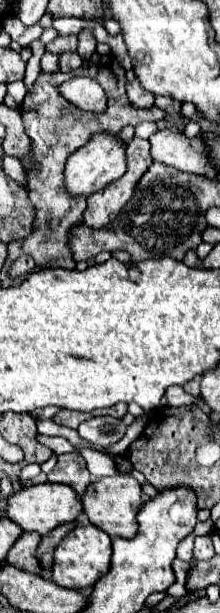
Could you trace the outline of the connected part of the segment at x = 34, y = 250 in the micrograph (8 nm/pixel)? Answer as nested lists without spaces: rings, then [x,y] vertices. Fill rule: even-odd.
[[[94,53],[88,61],[82,63],[80,69],[72,73],[40,73],[40,77],[34,83],[34,91],[24,97],[24,103],[20,107],[24,129],[28,137],[32,139],[32,151],[34,151],[34,161],[40,169],[38,175],[30,173],[28,175],[28,195],[30,201],[36,207],[36,221],[34,221],[34,231],[30,239],[22,241],[22,247],[18,253],[26,253],[30,249],[30,255],[36,259],[36,267],[62,267],[62,269],[74,269],[76,263],[72,261],[70,249],[68,249],[68,231],[80,221],[82,211],[86,209],[86,199],[70,199],[68,195],[62,195],[62,167],[68,159],[70,153],[74,153],[78,147],[86,145],[94,133],[118,133],[126,125],[140,125],[142,121],[158,121],[166,117],[166,113],[158,107],[150,109],[136,109],[128,103],[126,95],[116,95],[116,73],[124,73],[122,65],[110,57],[110,55],[98,55]],[[72,77],[94,77],[100,87],[106,91],[108,97],[108,107],[104,113],[88,113],[78,107],[74,107],[70,101],[62,97],[58,87],[72,79]]]

